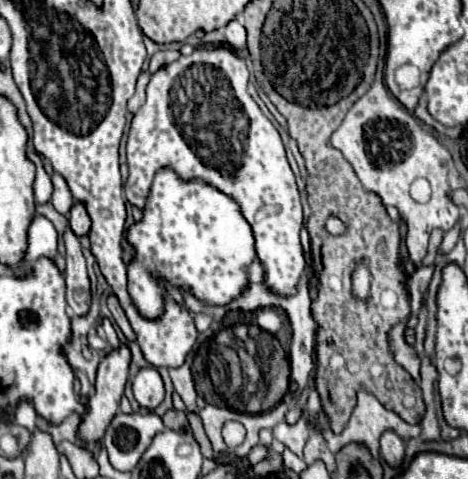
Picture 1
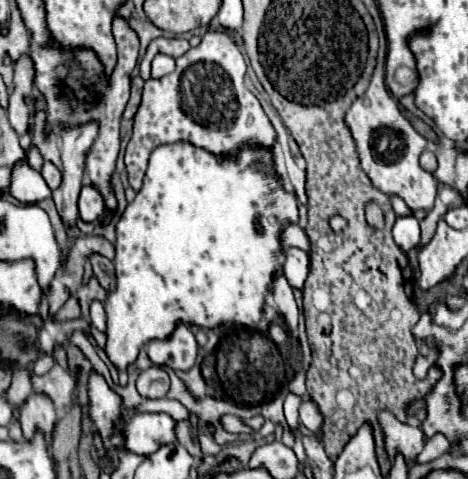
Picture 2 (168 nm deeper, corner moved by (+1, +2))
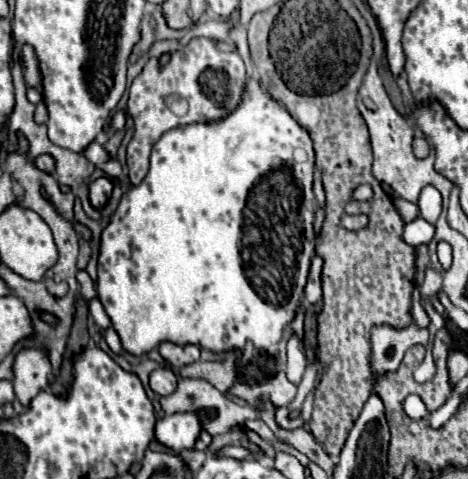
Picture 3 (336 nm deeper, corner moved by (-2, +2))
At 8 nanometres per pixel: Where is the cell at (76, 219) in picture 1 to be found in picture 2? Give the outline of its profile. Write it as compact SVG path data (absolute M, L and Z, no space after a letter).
M83 186L79 194L79 216L83 222L97 222L101 218L101 212L105 204L101 200L101 194L93 186Z

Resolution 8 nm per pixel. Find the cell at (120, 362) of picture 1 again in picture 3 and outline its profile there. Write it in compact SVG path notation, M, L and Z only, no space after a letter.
M248 78L244 86L244 96L236 110L226 114L220 120L204 122L204 124L186 124L168 130L162 138L154 144L150 156L150 170L146 178L124 192L116 212L112 214L108 226L102 230L100 238L100 254L98 254L98 300L104 304L114 330L118 332L122 346L130 354L146 354L148 350L156 348L160 342L174 342L174 344L194 344L198 348L206 348L208 352L222 354L226 350L244 350L246 342L252 342L256 350L270 350L282 340L284 328L294 320L296 312L302 306L304 288L310 274L310 260L316 254L316 232L314 232L314 214L318 210L318 202L312 188L312 172L294 174L292 168L292 152L302 148L308 154L312 164L314 148L310 134L290 116L284 104L276 102L256 78Z

